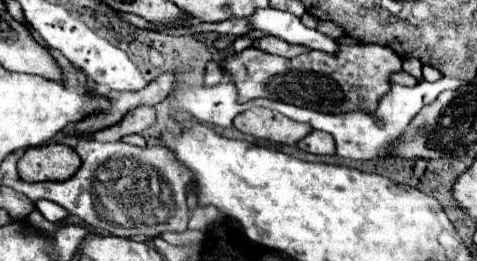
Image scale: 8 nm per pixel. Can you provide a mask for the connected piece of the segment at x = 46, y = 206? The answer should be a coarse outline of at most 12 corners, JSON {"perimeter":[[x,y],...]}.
{"perimeter":[[36,201],[38,211],[52,223],[68,213],[52,201]]}

